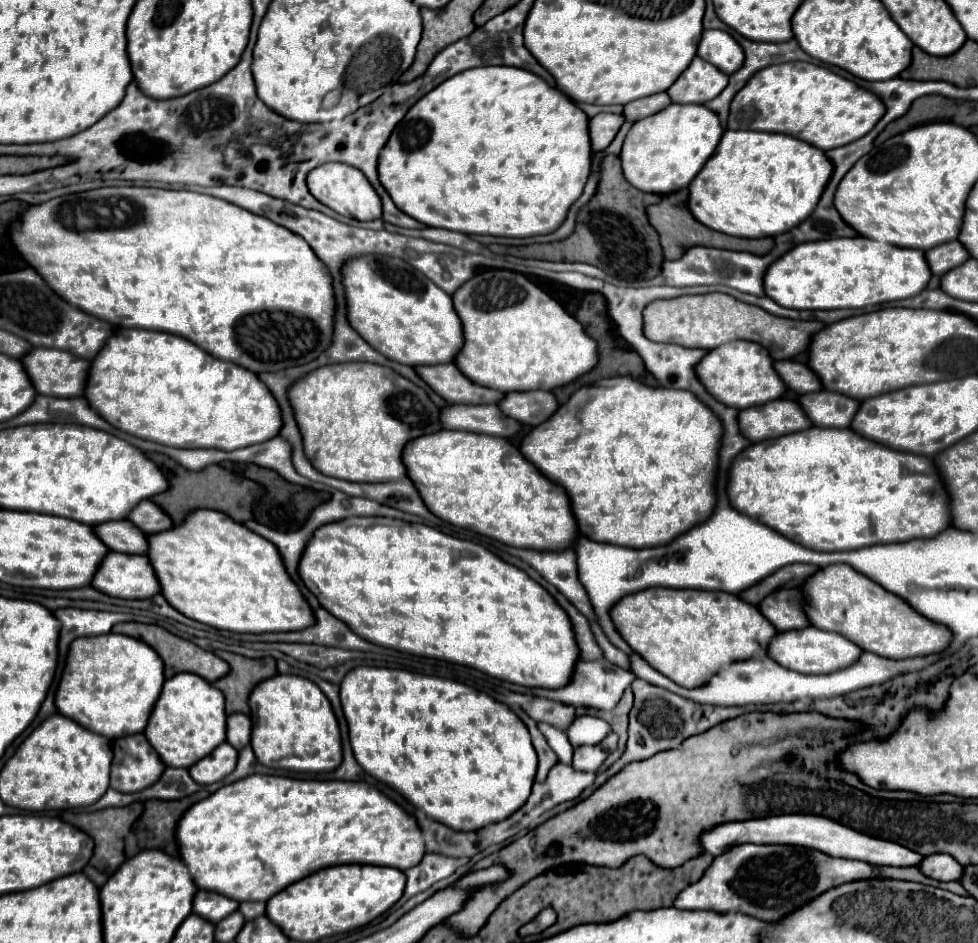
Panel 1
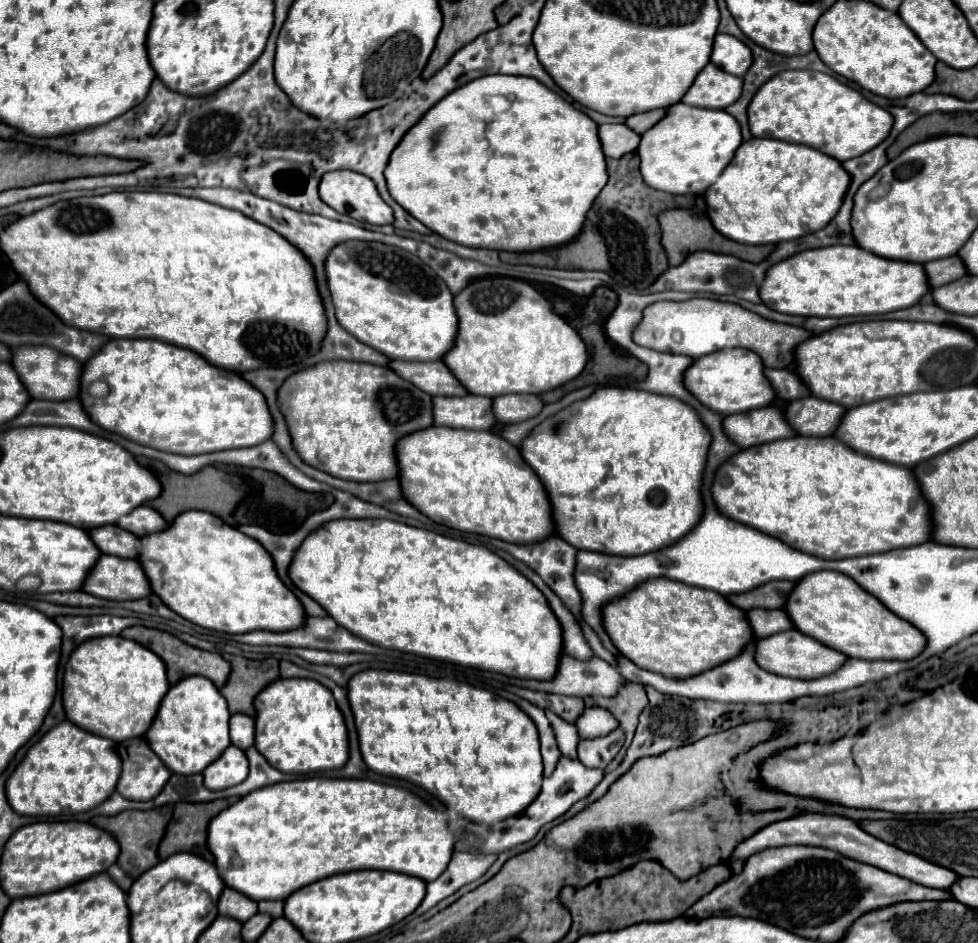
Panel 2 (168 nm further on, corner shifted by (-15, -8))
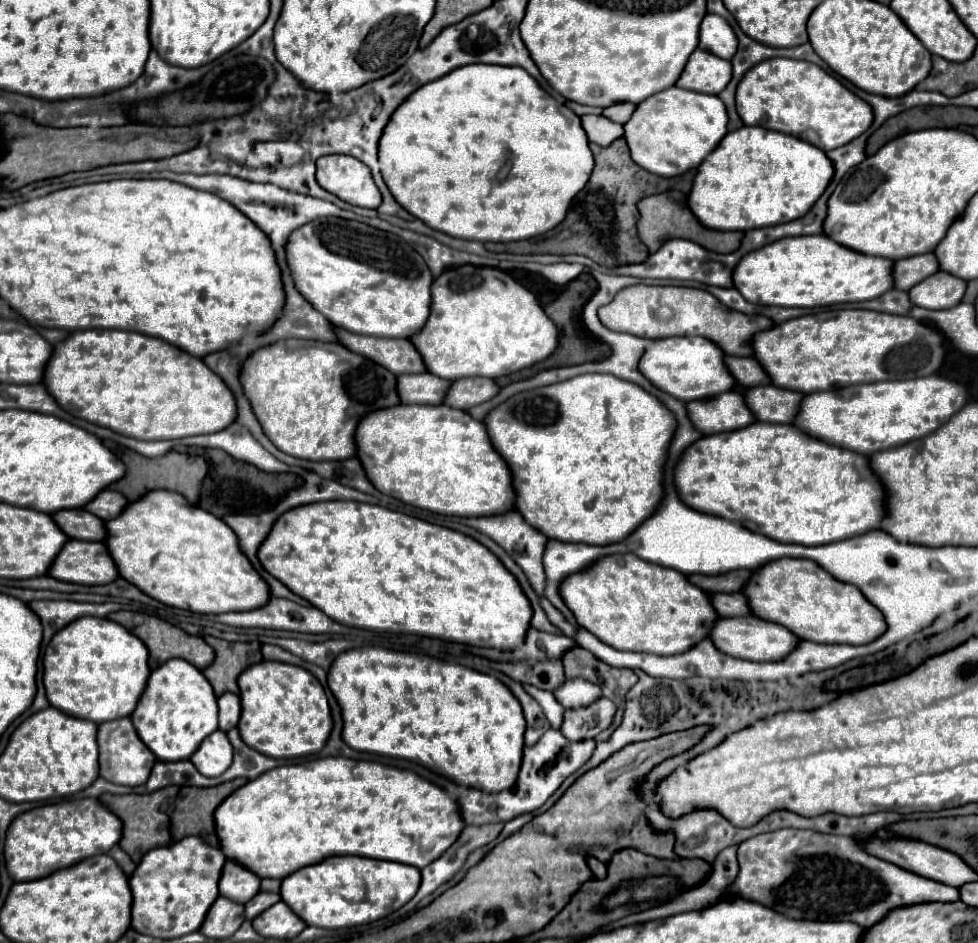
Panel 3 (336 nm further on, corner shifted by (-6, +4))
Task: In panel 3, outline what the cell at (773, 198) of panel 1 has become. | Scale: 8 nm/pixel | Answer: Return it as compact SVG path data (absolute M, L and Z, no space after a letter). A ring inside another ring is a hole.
M740 127L730 131L698 167L688 195L688 209L704 227L716 231L748 231L788 223L802 217L816 203L832 173L830 159L818 147L786 133Z

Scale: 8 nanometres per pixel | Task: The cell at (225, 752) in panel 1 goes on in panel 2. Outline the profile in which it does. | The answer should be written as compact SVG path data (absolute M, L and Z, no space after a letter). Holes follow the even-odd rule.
M227 747L223 751L223 755L211 763L207 767L207 771L203 771L205 777L205 785L211 791L219 791L219 789L227 789L233 785L239 785L241 781L245 781L249 775L249 763L247 757L241 749L237 747Z

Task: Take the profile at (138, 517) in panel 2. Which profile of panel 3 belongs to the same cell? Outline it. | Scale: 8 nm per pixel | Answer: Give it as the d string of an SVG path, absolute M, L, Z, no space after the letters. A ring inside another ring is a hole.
M104 489L102 493L96 495L96 499L86 503L84 509L94 515L100 515L102 521L108 521L108 519L114 519L116 515L120 515L124 507L126 507L124 495L120 495L118 491ZM116 509L120 509L120 511L116 511Z

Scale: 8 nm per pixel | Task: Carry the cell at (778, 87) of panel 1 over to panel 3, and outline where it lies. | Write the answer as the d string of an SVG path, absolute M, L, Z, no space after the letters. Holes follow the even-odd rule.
M766 59L754 65L738 83L736 109L746 125L794 135L822 151L842 147L872 125L872 109L838 79L814 63L796 59Z

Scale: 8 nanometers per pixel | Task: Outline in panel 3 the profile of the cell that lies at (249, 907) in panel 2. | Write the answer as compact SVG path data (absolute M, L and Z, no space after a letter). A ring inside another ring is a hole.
M228 859L220 879L220 895L226 895L232 901L246 903L260 891L260 877L242 867L238 861Z

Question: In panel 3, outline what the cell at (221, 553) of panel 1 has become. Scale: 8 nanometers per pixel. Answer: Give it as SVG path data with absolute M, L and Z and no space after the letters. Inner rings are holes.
M174 491L144 493L138 501L128 503L122 515L106 521L106 531L110 535L106 535L104 545L118 563L118 573L160 603L218 615L258 609L270 597L268 585L242 555L234 531L208 511L190 507Z

